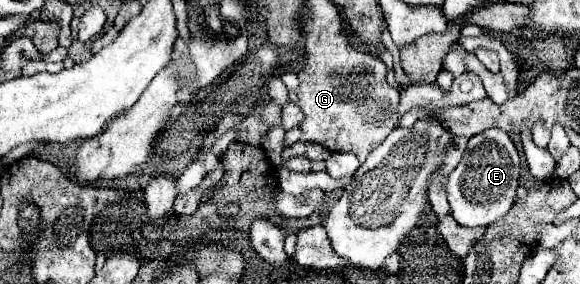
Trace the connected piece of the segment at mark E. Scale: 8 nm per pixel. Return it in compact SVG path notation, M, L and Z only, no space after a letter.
M487 129L469 139L469 153L453 169L445 191L451 215L465 227L487 227L501 219L515 203L515 189L519 181L519 153L511 137L501 129Z

